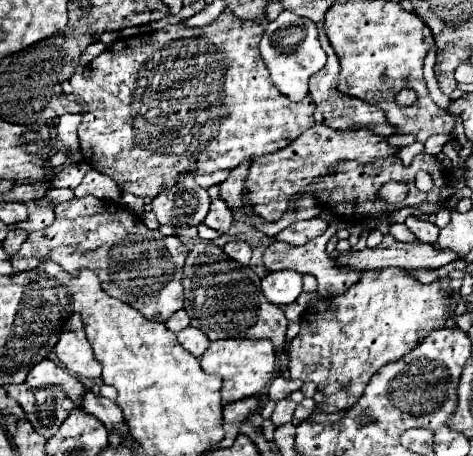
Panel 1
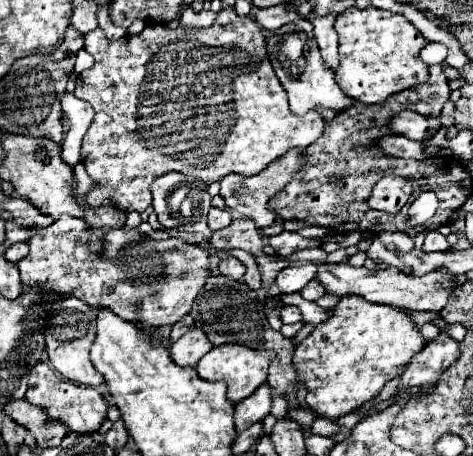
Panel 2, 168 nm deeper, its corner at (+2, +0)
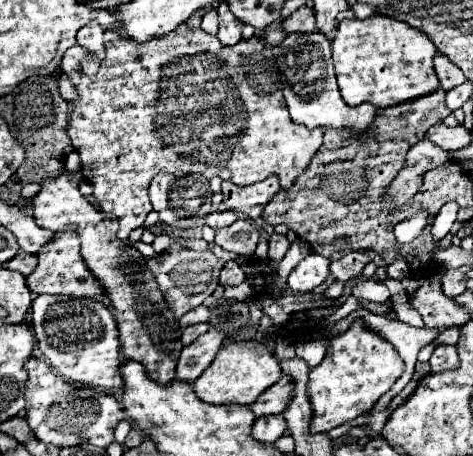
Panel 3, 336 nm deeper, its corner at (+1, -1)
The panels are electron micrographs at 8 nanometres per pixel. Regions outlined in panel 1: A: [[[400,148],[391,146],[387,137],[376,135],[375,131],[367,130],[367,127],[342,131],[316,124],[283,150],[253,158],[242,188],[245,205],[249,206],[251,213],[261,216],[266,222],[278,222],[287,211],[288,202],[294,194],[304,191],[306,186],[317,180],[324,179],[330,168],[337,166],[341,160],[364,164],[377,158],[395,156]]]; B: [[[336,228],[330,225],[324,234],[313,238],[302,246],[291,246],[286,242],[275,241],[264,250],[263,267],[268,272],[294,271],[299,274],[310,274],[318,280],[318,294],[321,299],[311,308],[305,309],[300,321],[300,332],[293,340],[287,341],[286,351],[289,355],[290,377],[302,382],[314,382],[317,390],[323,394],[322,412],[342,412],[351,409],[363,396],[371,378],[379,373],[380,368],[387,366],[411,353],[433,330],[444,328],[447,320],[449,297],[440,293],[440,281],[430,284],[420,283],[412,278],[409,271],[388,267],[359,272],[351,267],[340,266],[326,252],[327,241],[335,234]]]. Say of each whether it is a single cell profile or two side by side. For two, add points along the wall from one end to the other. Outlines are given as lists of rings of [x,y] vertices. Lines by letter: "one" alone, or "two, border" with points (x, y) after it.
A: one
B: two, border (361, 273), (357, 282), (345, 292), (331, 298), (321, 298)

